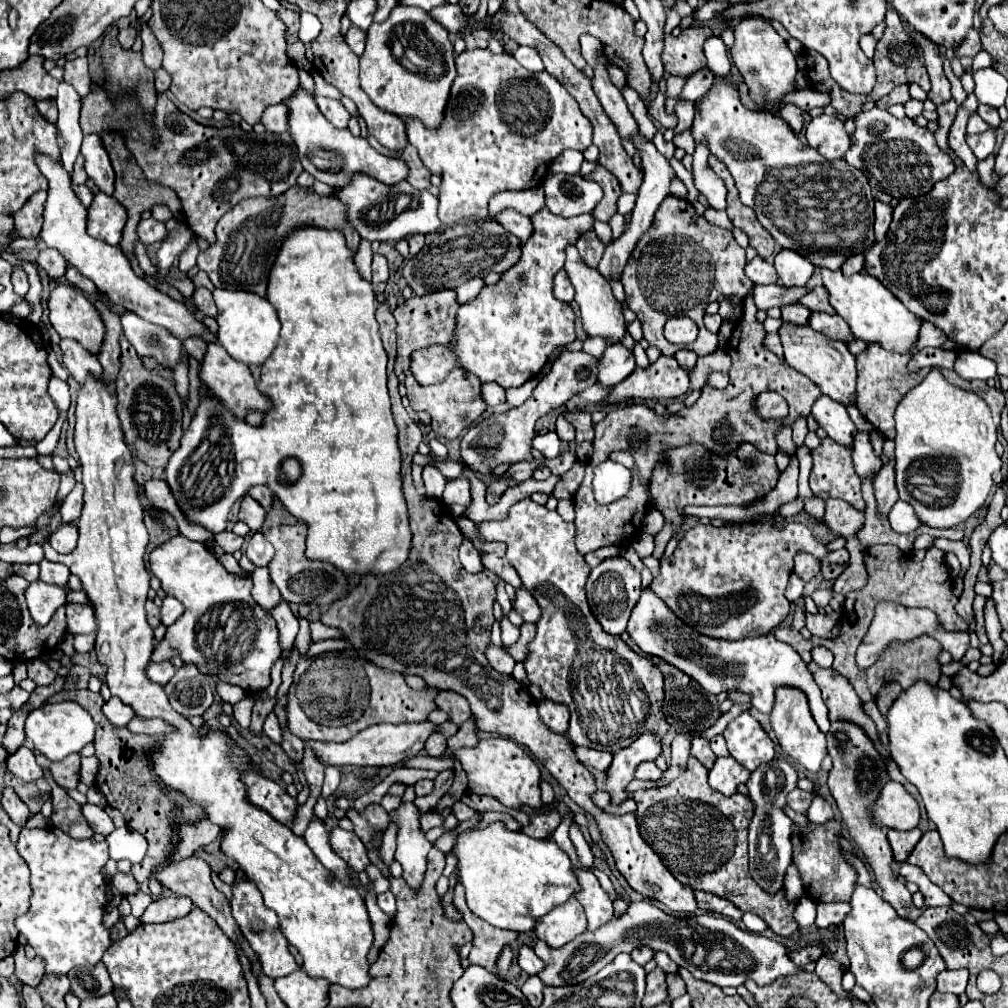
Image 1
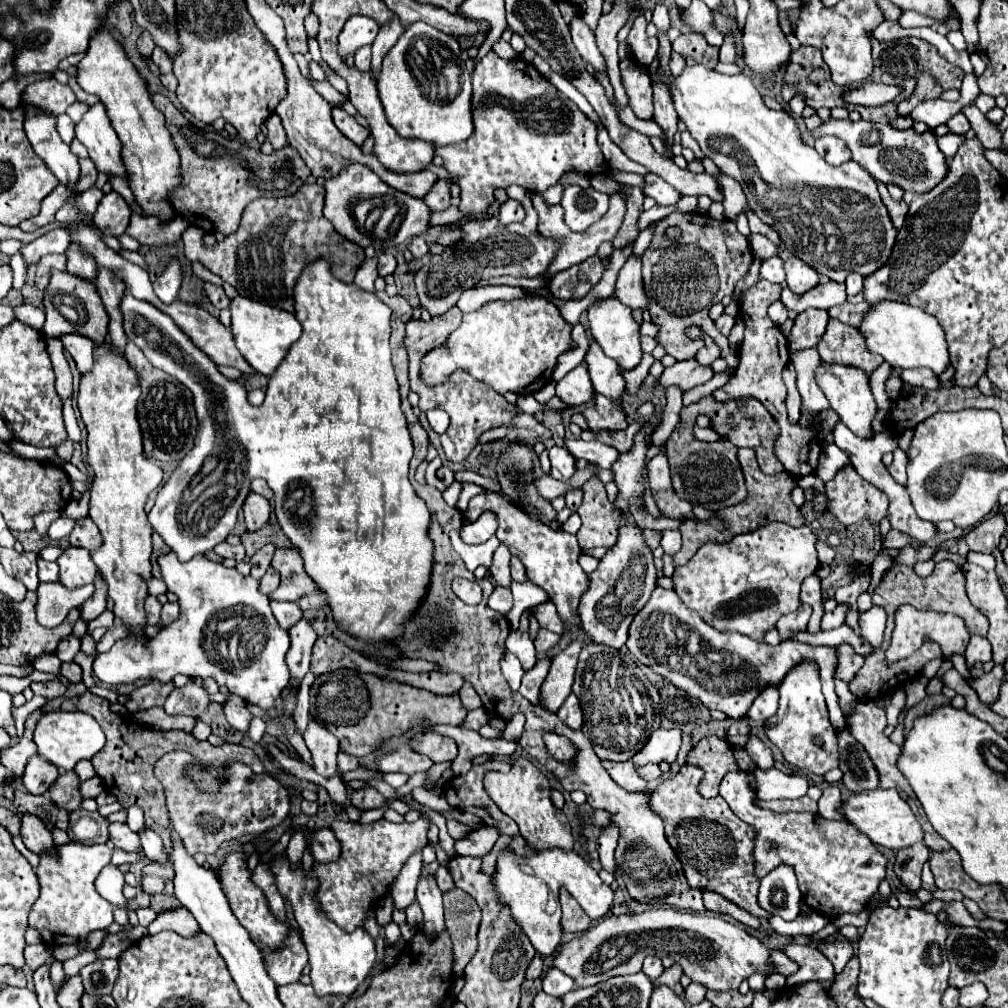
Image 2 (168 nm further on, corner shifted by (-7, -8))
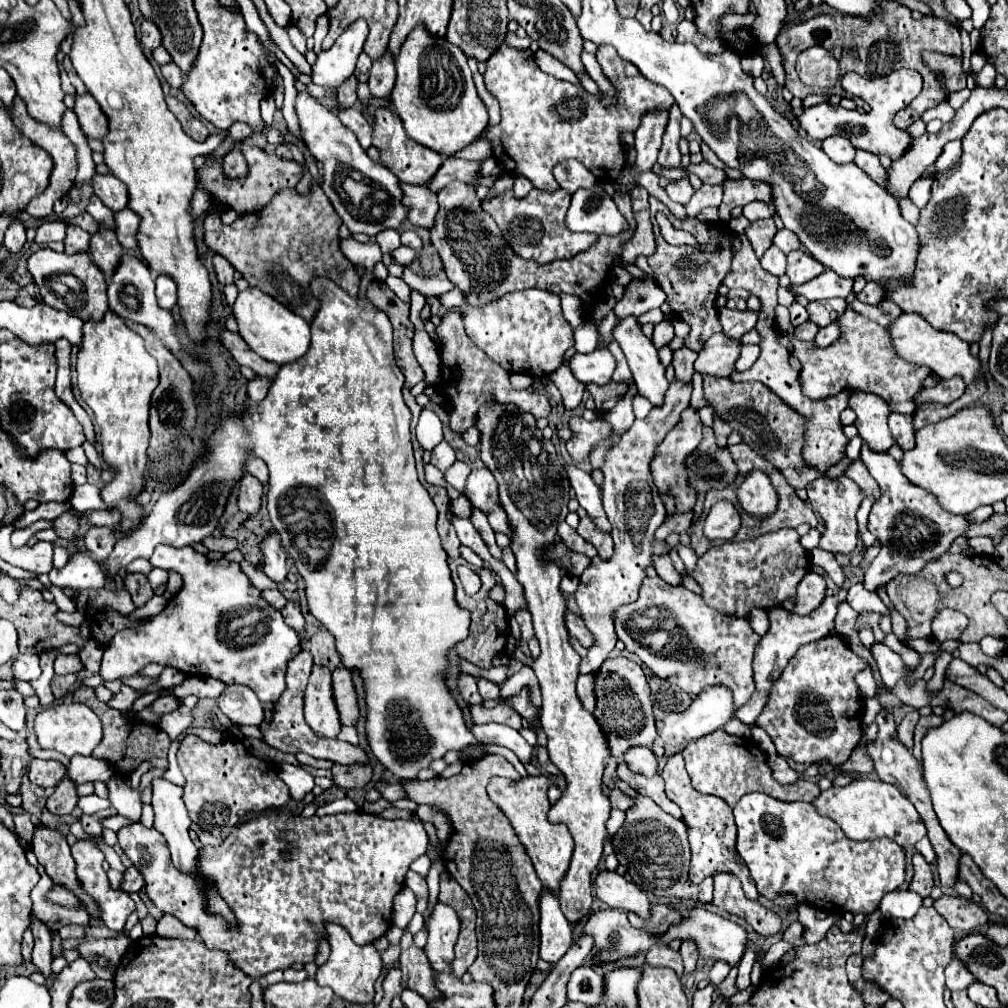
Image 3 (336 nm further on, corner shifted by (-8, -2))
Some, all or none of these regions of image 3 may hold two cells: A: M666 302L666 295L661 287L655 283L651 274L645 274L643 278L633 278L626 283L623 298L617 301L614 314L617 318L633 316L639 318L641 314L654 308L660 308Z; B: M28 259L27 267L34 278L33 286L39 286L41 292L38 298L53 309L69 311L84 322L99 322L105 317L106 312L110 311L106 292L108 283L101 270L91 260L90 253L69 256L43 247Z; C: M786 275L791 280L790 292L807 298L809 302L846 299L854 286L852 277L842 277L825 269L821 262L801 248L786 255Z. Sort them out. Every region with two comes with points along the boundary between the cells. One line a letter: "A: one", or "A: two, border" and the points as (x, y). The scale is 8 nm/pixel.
A: one
B: one
C: two, border (826, 269), (808, 281), (791, 285)

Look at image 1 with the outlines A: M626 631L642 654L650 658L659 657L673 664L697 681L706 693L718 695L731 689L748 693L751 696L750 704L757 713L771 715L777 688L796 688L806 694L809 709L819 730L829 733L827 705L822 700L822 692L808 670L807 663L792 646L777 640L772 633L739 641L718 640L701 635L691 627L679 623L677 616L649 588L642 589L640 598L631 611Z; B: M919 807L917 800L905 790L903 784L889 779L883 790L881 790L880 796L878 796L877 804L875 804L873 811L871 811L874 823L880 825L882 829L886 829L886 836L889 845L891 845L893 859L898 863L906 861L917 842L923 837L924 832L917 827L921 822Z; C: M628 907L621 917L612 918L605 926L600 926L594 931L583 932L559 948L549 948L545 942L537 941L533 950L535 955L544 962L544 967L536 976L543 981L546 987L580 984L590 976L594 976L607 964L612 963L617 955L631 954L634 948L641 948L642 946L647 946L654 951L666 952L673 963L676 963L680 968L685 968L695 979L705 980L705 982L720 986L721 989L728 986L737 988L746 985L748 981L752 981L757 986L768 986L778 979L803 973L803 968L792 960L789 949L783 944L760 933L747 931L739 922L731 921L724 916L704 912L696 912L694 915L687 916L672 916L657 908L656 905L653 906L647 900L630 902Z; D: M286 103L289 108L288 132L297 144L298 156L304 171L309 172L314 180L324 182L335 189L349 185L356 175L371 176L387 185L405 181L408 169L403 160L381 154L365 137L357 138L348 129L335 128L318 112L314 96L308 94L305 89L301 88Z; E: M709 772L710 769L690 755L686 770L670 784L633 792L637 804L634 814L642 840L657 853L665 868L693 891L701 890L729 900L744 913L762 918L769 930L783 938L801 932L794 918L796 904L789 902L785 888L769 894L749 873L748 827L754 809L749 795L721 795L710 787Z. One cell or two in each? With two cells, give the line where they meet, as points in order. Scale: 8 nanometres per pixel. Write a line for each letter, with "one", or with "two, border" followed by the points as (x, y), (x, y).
A: one
B: two, border (916, 827), (910, 829), (888, 827), (886, 829)
C: one
D: one
E: one

